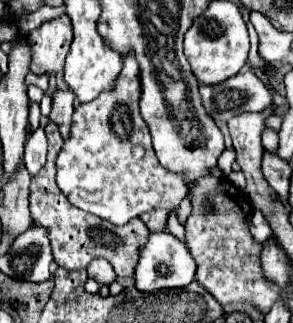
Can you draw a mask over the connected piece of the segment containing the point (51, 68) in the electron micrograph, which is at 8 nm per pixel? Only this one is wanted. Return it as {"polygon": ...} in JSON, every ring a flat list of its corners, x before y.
{"polygon":[[60,16,44,22,40,28,30,32,32,64,34,74,58,74,62,72,64,58,72,44,72,22,68,16]]}

